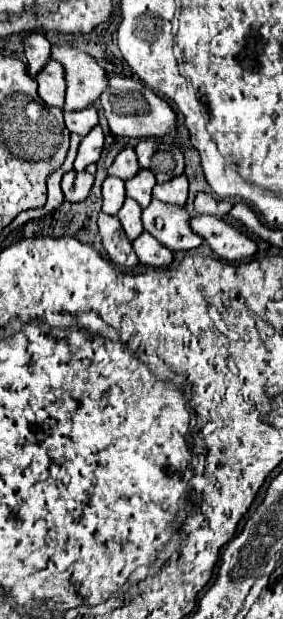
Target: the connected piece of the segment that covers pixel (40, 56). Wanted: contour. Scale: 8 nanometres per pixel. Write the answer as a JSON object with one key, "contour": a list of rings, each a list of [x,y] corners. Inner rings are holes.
{"contour":[[[35,32],[35,34],[29,34],[27,38],[23,38],[23,52],[27,58],[27,70],[29,70],[31,78],[35,78],[37,72],[49,60],[49,50],[51,50],[51,44],[43,34]]]}

